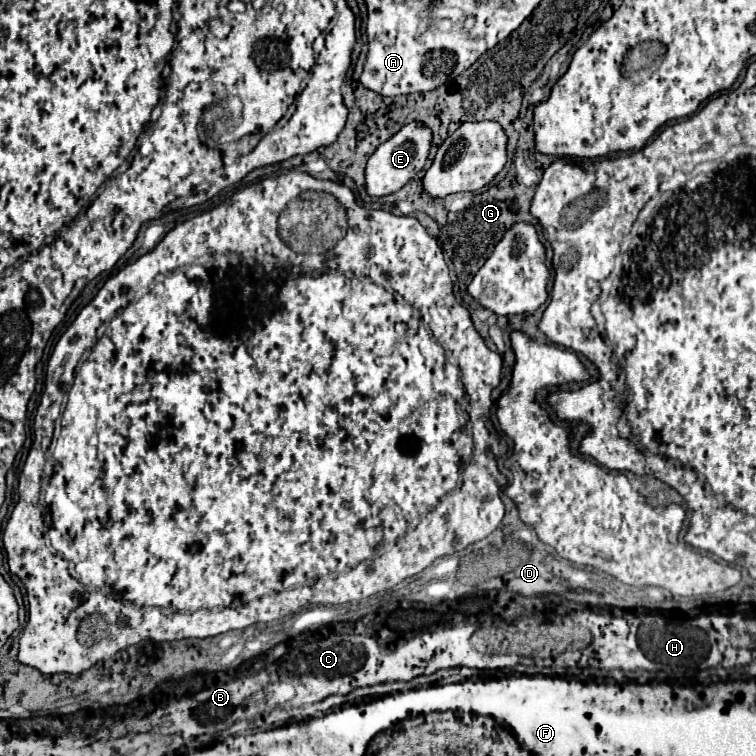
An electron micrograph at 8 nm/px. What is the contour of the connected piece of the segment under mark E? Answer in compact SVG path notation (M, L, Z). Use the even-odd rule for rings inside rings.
M410 122L402 126L390 140L380 144L366 164L366 192L370 196L388 196L410 182L426 164L432 148L432 130L420 122Z

